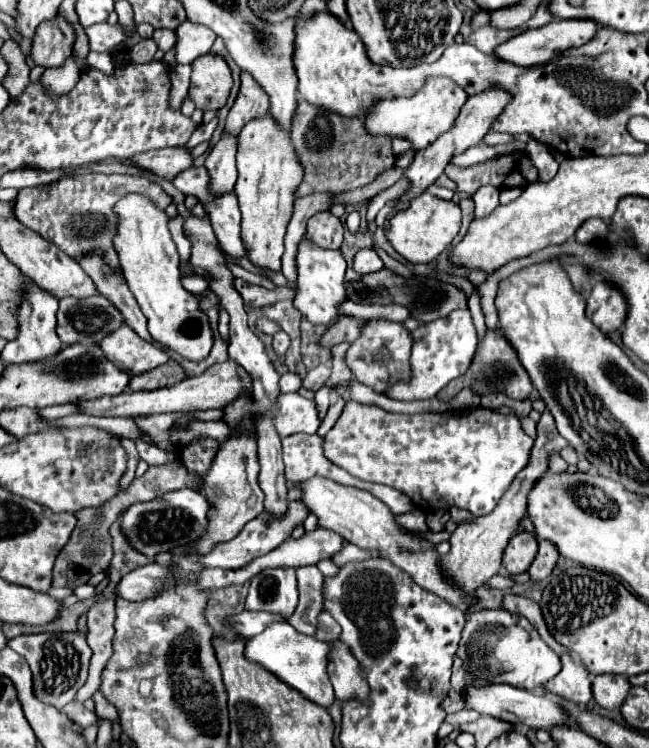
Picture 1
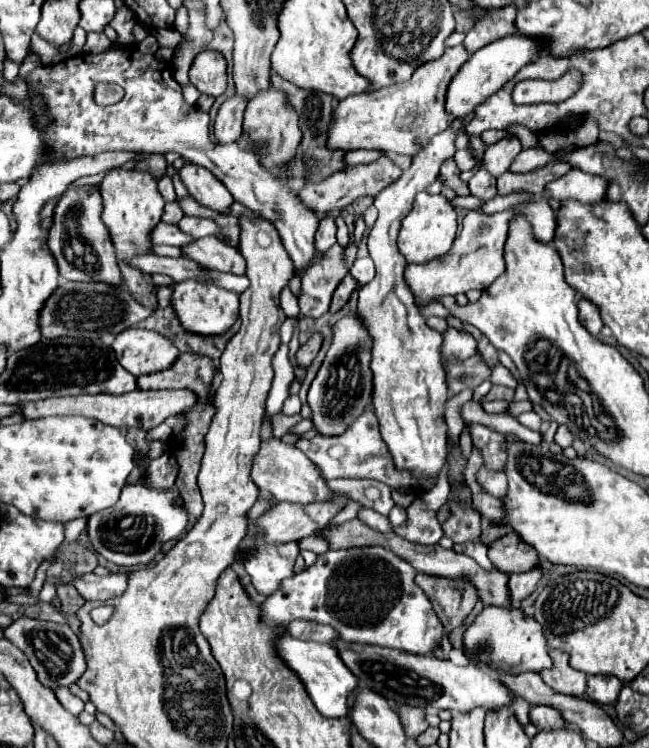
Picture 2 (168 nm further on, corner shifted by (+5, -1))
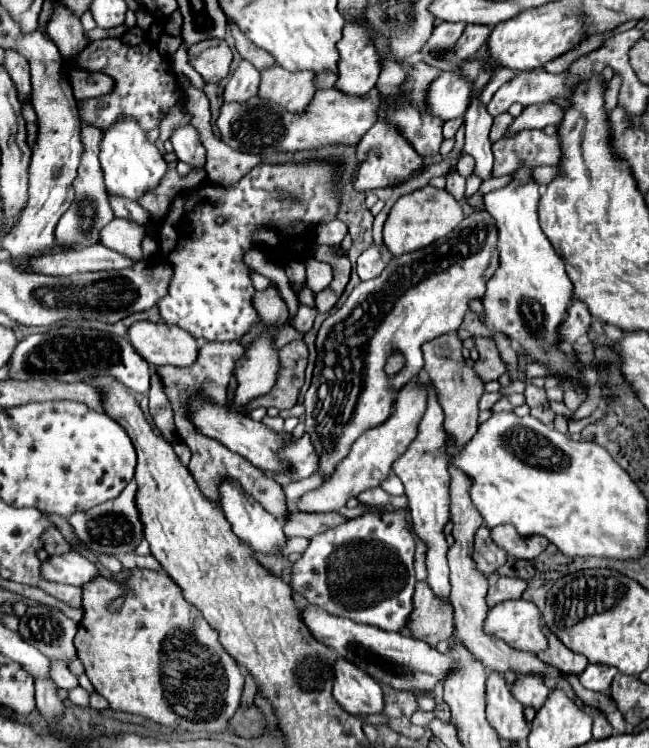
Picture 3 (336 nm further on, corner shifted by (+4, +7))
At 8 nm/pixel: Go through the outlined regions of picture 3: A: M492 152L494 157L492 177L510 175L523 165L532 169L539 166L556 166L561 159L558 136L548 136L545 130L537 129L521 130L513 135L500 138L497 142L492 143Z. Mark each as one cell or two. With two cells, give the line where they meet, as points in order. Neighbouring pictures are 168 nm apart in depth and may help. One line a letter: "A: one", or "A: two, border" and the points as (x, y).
A: one

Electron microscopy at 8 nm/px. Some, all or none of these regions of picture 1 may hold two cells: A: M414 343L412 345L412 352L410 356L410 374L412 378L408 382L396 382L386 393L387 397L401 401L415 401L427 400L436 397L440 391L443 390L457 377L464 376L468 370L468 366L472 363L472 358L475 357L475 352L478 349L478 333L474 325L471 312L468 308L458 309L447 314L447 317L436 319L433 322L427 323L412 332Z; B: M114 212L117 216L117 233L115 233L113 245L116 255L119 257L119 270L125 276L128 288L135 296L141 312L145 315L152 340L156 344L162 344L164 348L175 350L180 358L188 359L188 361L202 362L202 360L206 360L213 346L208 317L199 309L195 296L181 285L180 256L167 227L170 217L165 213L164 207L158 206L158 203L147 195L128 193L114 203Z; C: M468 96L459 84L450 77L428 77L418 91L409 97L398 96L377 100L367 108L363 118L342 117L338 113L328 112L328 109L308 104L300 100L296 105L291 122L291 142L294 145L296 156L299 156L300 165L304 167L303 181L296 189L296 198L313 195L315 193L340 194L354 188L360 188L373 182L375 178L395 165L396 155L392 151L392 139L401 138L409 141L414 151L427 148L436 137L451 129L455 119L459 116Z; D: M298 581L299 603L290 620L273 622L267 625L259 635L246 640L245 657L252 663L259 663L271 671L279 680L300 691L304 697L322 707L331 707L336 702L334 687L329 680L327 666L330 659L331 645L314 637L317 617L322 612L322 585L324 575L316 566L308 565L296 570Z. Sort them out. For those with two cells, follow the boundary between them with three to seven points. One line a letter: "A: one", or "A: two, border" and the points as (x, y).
A: one
B: one
C: two, border (362, 118), (363, 126), (368, 132), (387, 136), (391, 140)
D: two, border (286, 622), (304, 634), (313, 636)

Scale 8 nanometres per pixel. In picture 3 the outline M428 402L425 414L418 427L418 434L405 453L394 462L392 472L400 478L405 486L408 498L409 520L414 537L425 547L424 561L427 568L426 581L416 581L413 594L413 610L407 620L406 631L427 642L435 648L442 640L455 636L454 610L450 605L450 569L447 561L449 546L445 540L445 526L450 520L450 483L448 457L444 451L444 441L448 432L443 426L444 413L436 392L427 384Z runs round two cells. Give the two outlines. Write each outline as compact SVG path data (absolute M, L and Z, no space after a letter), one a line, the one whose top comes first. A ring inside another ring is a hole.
M427 384L428 402L425 414L418 427L418 434L405 453L394 462L392 472L400 478L405 486L408 498L409 520L414 537L425 547L424 561L427 568L426 583L435 596L444 603L450 603L450 569L447 561L449 546L445 540L445 526L450 520L450 483L448 457L444 451L444 441L448 432L443 426L444 413L436 392L431 384Z
M416 581L413 610L407 620L405 630L433 648L442 640L455 636L452 605L440 601L426 581Z

